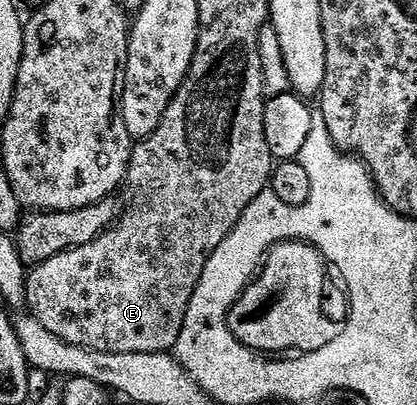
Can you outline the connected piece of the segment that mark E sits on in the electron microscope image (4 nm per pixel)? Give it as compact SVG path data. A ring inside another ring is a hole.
M254 36L252 42L234 42L228 46L214 66L206 70L204 78L190 88L186 98L174 96L174 100L166 108L158 128L149 138L137 141L132 147L132 159L128 165L127 185L132 185L132 194L136 203L123 211L122 217L111 228L99 234L90 244L79 246L73 250L62 252L50 260L40 263L27 275L28 302L27 309L54 336L64 342L81 346L87 350L98 352L114 352L115 354L163 354L175 347L178 336L182 332L182 324L186 320L186 308L190 304L190 296L194 296L194 288L206 268L206 260L226 240L226 236L238 224L250 203L261 193L269 189L274 173L274 159L266 142L266 131L263 128L263 114L266 103L264 94L264 58L260 55L262 36Z

